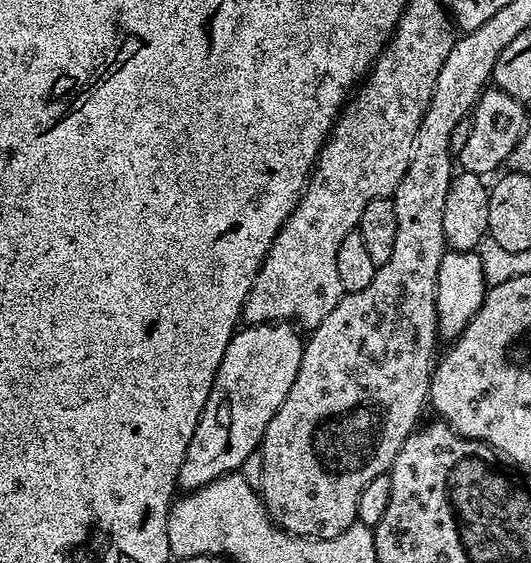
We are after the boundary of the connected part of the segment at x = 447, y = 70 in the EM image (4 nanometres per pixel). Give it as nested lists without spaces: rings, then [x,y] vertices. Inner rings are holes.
[[[460,38],[452,44],[438,73],[424,118],[420,120],[408,169],[402,175],[396,192],[391,194],[390,200],[396,212],[396,234],[390,259],[377,268],[370,287],[345,293],[338,307],[334,307],[334,311],[330,311],[330,315],[326,315],[326,319],[307,334],[294,387],[290,387],[290,395],[282,399],[282,407],[278,407],[264,432],[258,450],[258,493],[269,517],[285,533],[294,537],[337,537],[357,524],[356,512],[360,509],[360,500],[368,484],[380,476],[381,480],[391,470],[402,443],[417,428],[424,405],[426,409],[434,368],[432,348],[438,340],[436,284],[439,264],[446,252],[442,211],[446,207],[446,195],[454,176],[452,132],[464,116],[465,120],[475,110],[493,71],[493,60],[468,61],[465,45]]]

